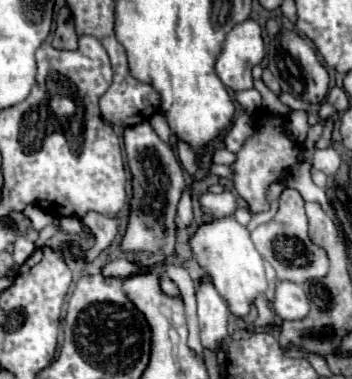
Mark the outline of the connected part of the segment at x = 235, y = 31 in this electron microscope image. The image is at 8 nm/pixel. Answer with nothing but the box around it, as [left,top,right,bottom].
[214,20,262,90]

